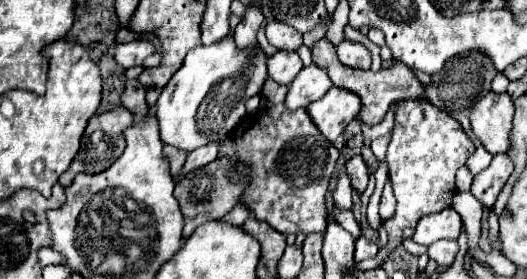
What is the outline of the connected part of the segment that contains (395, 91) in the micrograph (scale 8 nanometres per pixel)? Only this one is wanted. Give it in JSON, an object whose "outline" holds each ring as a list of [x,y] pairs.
{"outline":[[[320,40],[312,46],[312,58],[314,58],[314,64],[318,64],[320,68],[328,70],[328,76],[332,78],[334,86],[338,88],[344,88],[344,90],[350,90],[354,94],[360,96],[362,100],[362,110],[360,110],[360,120],[368,126],[374,126],[374,124],[380,124],[384,120],[384,114],[388,112],[390,104],[394,102],[394,98],[420,98],[424,94],[424,88],[422,84],[416,80],[416,76],[412,74],[410,68],[406,68],[404,64],[398,64],[394,62],[392,68],[382,68],[380,72],[370,72],[370,70],[352,70],[352,68],[346,68],[338,62],[338,58],[334,56],[336,48],[326,42],[326,40]]]}

